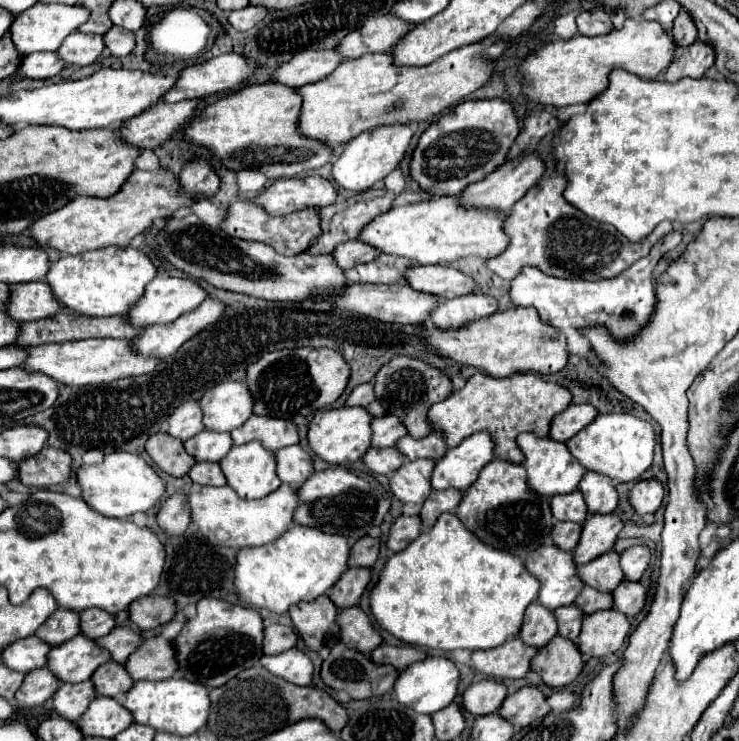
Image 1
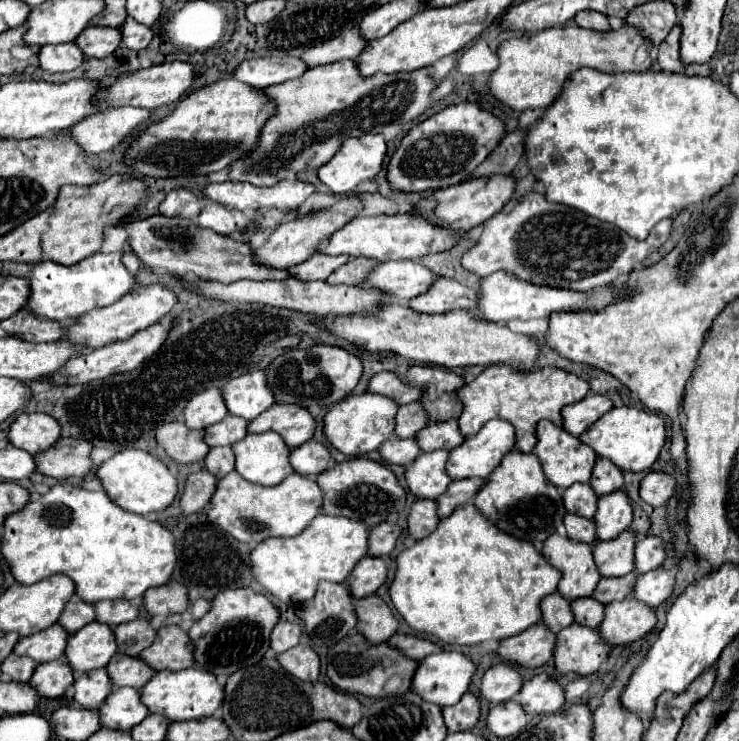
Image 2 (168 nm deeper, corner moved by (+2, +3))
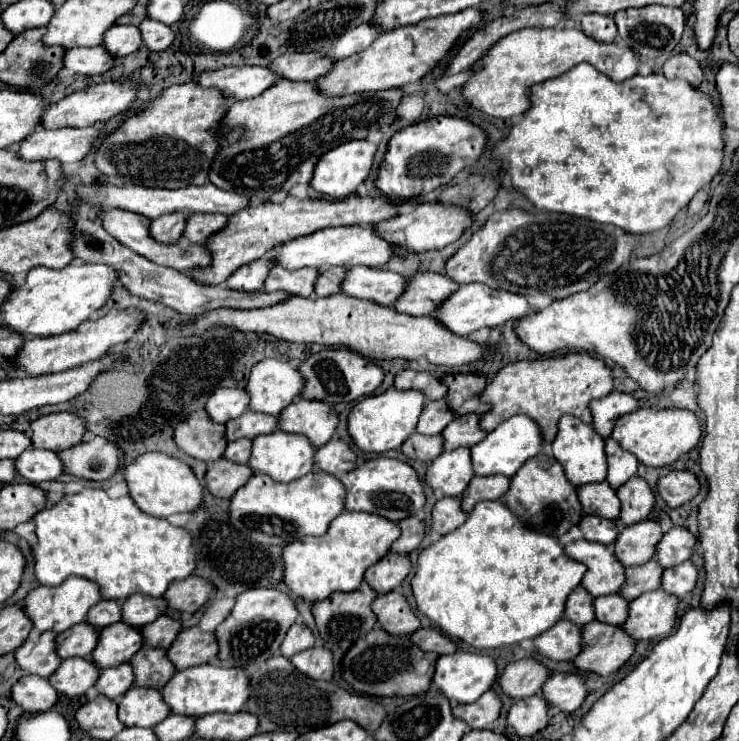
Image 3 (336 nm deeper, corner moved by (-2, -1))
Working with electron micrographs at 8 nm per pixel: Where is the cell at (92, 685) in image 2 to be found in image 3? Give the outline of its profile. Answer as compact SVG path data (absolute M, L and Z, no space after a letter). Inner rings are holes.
M124 662L120 666L112 666L108 670L102 670L100 680L96 682L96 690L110 700L118 700L134 686L134 668L130 662Z

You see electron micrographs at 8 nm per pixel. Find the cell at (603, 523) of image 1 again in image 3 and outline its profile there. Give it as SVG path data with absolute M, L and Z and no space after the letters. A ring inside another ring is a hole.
M632 476L628 482L624 482L618 490L618 498L622 502L622 512L616 524L622 526L632 526L640 520L646 520L654 508L656 494L648 486L648 482L640 476Z

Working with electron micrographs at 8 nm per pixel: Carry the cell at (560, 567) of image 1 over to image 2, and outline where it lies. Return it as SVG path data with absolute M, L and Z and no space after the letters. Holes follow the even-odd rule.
M552 534L544 542L542 556L562 574L558 582L558 594L562 598L576 600L590 596L594 592L600 574L596 570L596 564L592 560L592 550L588 544Z

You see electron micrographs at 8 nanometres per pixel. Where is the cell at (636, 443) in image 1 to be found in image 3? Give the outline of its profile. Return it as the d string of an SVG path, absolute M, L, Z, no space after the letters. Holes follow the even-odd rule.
M640 408L632 414L618 418L612 432L612 438L620 442L622 448L630 450L646 466L668 466L676 462L678 456L696 448L700 436L702 436L700 420L692 410L684 408L664 408L664 410Z

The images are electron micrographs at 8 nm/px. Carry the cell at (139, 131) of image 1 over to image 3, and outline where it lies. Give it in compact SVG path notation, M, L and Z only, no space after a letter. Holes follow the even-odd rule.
M38 126L20 146L16 154L22 160L58 160L62 164L78 162L88 156L92 142L98 138L100 126L46 130Z

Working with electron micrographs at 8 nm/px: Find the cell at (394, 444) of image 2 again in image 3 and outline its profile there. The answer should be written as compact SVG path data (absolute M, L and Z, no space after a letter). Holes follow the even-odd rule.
M412 434L400 448L408 458L432 462L442 450L444 450L444 438L438 436L424 436L424 434Z

